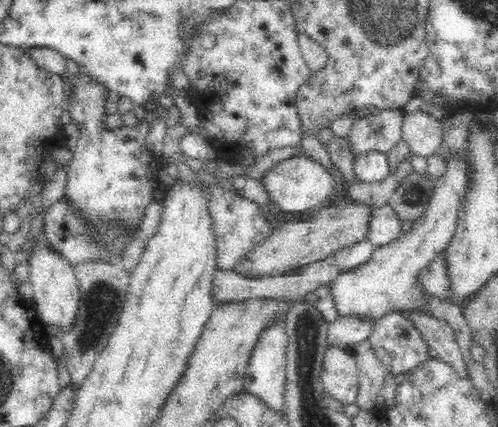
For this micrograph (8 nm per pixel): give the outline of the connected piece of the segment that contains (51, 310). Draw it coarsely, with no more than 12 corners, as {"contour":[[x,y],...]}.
{"contour":[[44,240],[29,256],[35,312],[56,333],[76,322],[73,266]]}

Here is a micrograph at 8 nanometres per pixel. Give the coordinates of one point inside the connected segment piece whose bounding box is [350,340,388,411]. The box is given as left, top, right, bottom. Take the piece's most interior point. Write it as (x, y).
(371, 373)

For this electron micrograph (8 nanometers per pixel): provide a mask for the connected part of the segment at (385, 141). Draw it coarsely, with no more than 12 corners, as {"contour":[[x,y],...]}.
{"contour":[[373,108],[346,135],[352,157],[387,153],[404,110]]}

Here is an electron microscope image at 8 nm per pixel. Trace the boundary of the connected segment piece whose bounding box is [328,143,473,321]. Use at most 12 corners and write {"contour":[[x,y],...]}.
{"contour":[[445,159],[410,231],[332,279],[338,317],[412,311],[416,276],[444,254],[473,175]]}

